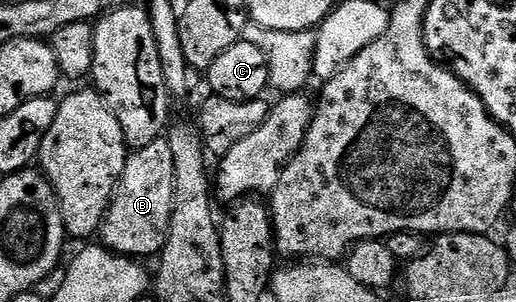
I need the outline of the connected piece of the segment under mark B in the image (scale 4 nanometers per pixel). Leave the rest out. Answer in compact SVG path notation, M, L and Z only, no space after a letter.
M160 136L148 146L138 147L128 157L125 172L115 185L111 207L99 226L98 241L106 249L135 260L158 255L167 238L173 204L173 152L166 137Z

